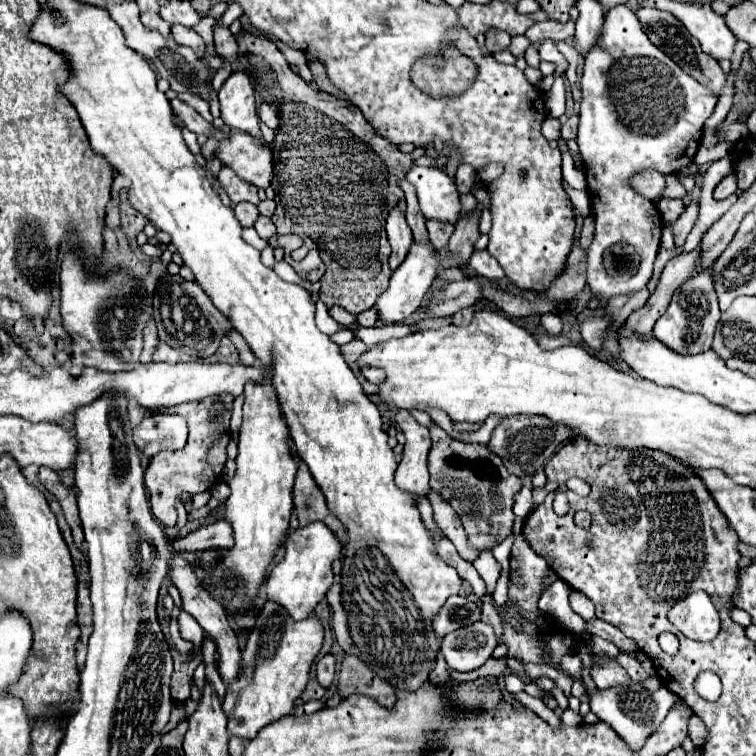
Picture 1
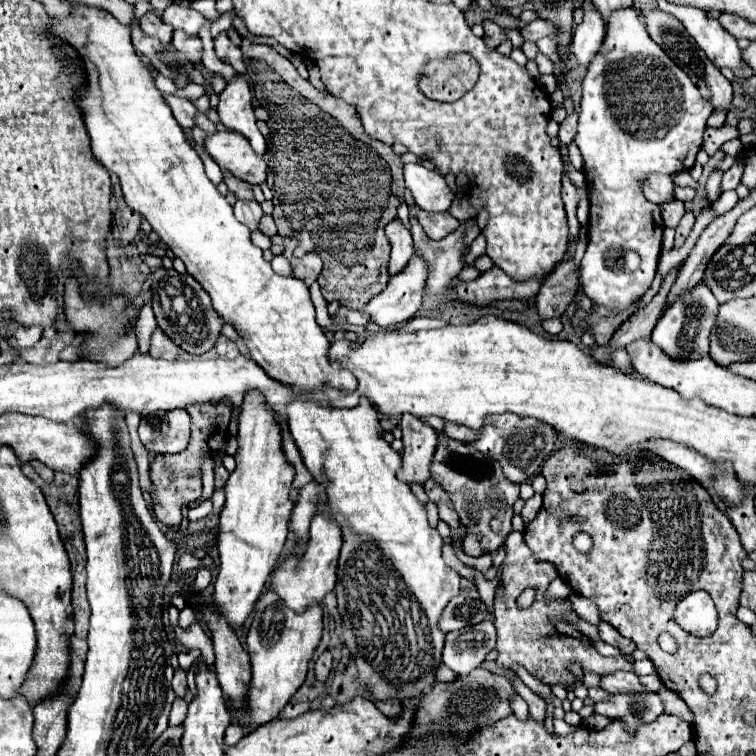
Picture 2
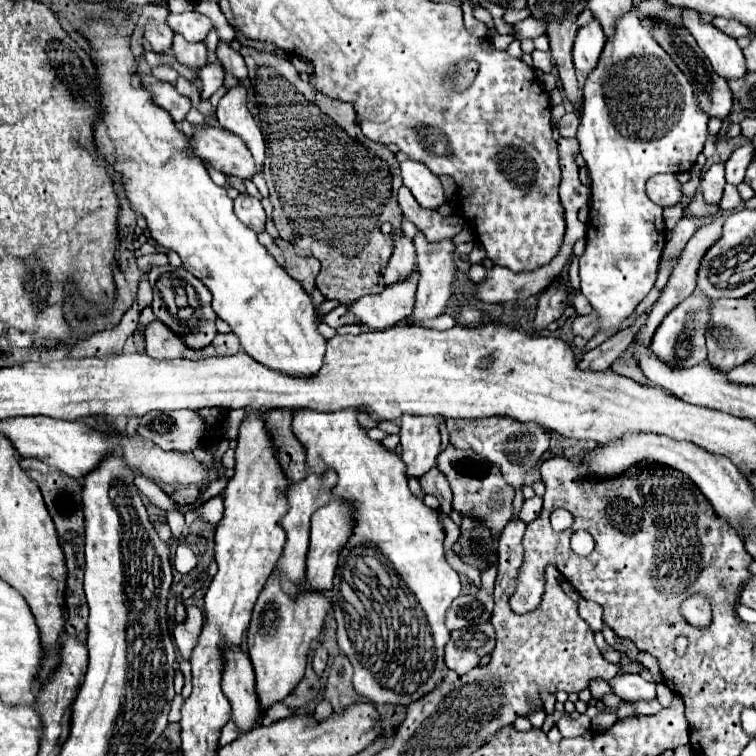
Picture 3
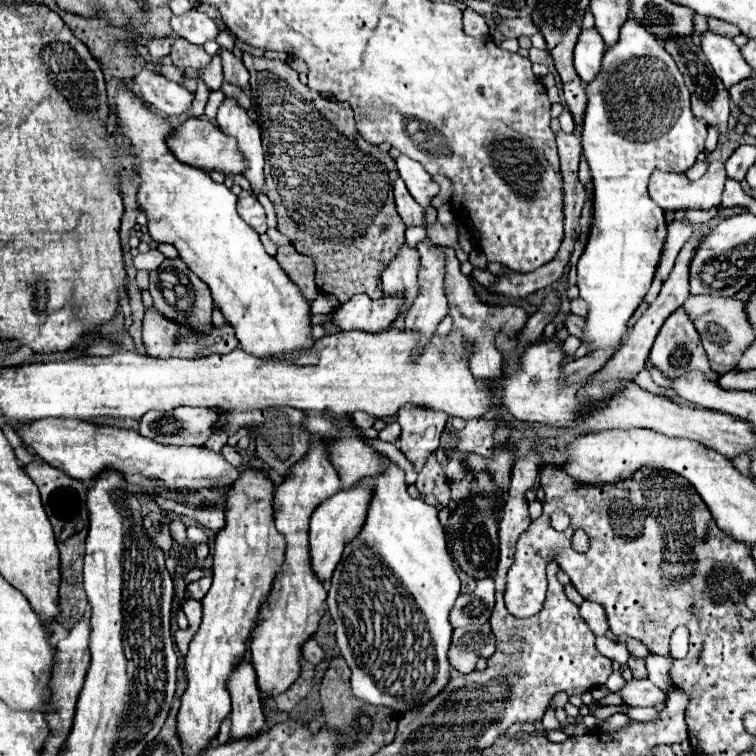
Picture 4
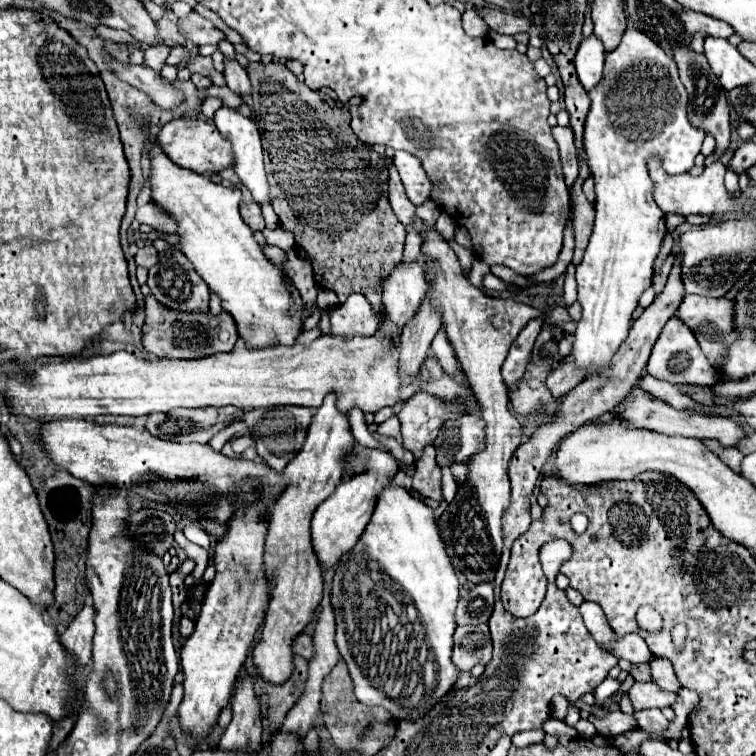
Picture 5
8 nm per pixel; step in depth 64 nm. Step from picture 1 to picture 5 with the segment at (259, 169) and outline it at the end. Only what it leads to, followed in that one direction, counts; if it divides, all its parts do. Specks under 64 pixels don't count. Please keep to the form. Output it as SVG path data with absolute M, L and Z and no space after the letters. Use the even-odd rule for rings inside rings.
M176 118L164 124L156 136L158 146L162 152L178 166L200 172L200 174L212 174L228 168L232 164L232 150L228 148L228 140L216 132L214 124L208 124L204 120L188 120L188 118Z

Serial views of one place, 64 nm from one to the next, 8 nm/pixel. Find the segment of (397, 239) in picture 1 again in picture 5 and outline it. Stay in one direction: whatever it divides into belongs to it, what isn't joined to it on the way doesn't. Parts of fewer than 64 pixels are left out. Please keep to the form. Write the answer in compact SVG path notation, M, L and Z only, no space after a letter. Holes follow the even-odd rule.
M420 262L400 264L384 284L384 316L404 328L418 314L426 292L428 284L424 272L420 272Z

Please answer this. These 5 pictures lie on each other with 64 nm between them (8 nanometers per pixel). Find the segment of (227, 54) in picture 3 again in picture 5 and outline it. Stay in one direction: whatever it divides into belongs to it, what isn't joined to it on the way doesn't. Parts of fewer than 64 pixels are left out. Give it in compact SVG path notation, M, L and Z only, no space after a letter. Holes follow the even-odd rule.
M226 60L224 78L226 78L226 84L228 84L228 88L232 92L240 94L246 102L250 102L250 98L252 98L252 84L248 80L246 70L236 60Z

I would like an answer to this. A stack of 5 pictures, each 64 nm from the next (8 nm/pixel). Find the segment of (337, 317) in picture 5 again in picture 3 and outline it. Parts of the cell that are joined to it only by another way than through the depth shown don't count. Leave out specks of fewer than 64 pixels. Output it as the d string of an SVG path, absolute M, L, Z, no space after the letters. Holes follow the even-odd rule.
M416 276L408 284L392 284L382 294L362 296L348 306L346 316L358 318L362 326L372 330L386 330L400 320L406 320L412 312L416 294Z

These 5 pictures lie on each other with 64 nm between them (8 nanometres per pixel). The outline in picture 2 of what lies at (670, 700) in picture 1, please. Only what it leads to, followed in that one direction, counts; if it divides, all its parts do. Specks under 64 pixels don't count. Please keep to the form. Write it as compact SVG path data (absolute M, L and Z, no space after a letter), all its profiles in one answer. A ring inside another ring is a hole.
M650 692L648 696L624 696L624 694L614 694L610 702L596 702L594 704L596 714L614 718L614 720L624 720L632 732L640 722L652 722L660 712L664 712L662 700L656 692Z

